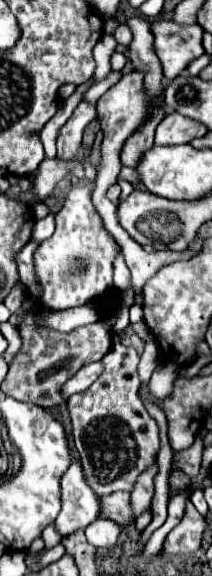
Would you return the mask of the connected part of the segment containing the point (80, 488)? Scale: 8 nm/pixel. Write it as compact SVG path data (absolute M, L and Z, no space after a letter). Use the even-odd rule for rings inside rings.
M69 443L71 449L71 465L65 471L61 479L61 513L55 519L55 525L59 527L59 533L63 537L75 533L77 529L87 527L97 519L99 503L95 493L87 487L77 451Z

